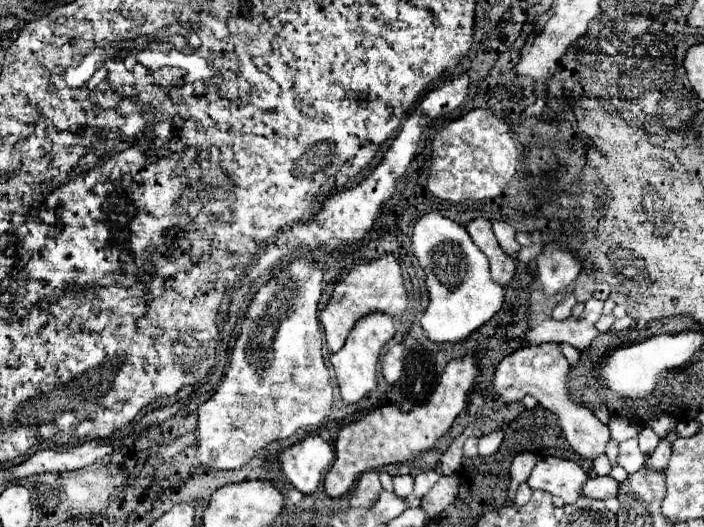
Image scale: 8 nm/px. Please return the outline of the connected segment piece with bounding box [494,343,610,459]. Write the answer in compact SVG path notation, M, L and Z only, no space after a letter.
M542 343L542 345L534 345L534 347L522 347L498 363L496 373L494 373L494 391L506 403L516 403L524 395L532 395L544 409L552 411L558 417L558 423L562 427L562 433L564 433L568 445L580 457L596 459L598 455L604 453L610 433L608 433L608 427L602 425L582 401L572 399L568 385L566 385L568 373L570 373L570 365L568 365L566 357L562 355L558 343Z

